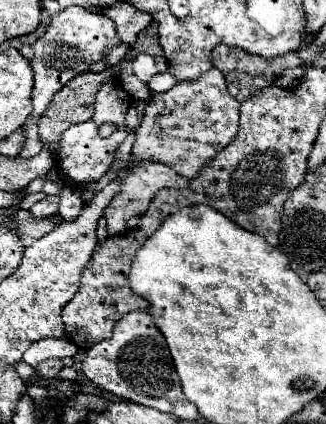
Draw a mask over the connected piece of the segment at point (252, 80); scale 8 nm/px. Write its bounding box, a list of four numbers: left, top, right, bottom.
[211,44,303,102]

